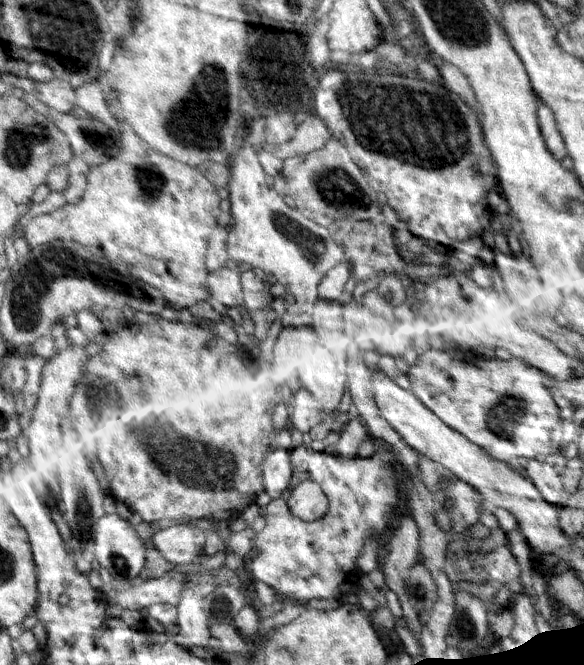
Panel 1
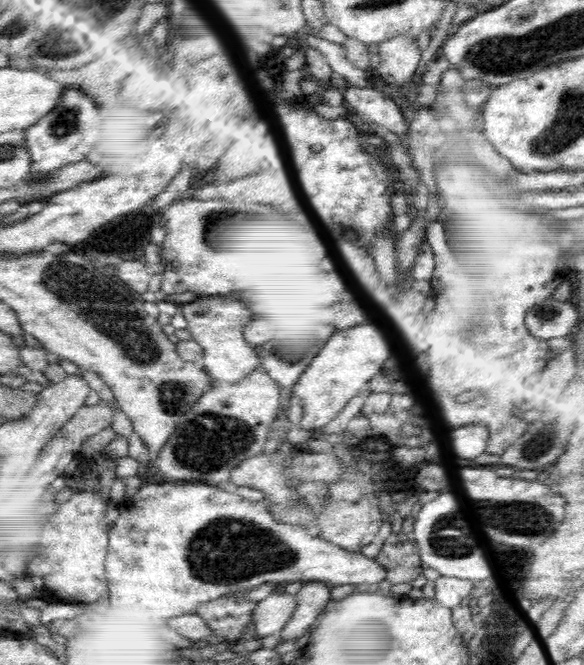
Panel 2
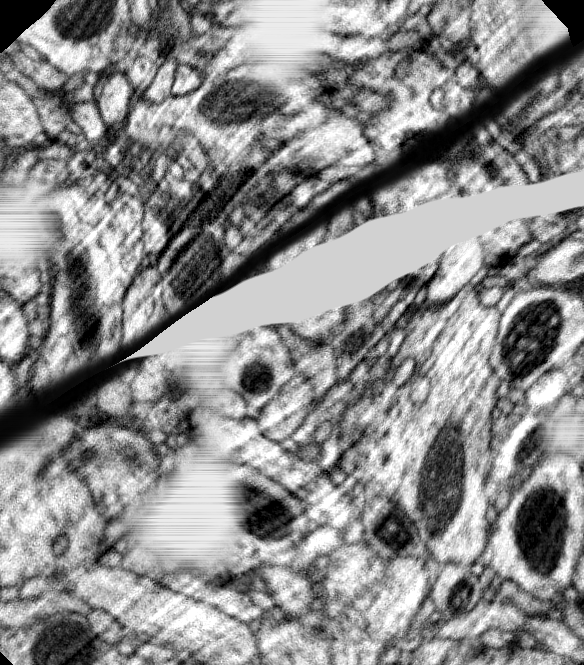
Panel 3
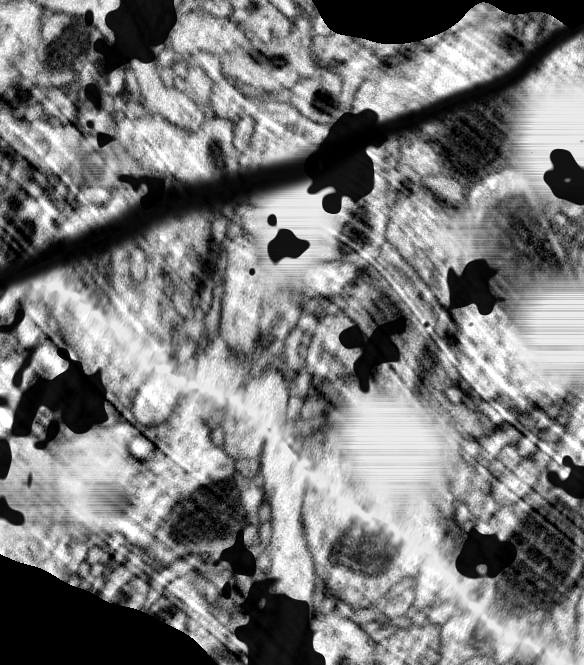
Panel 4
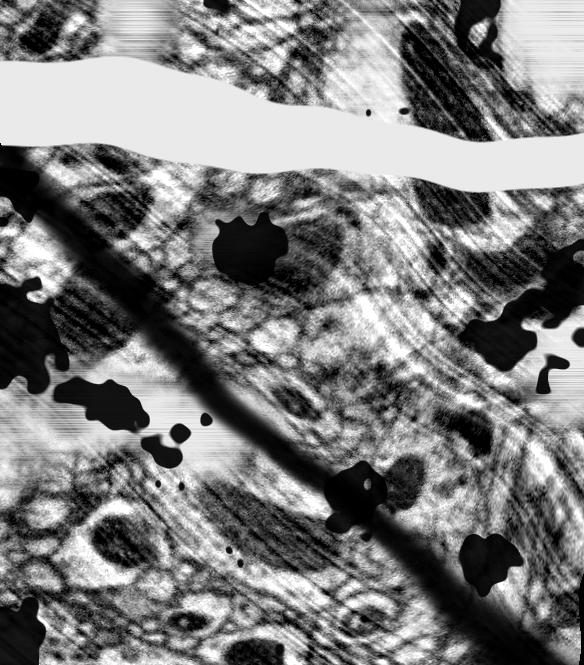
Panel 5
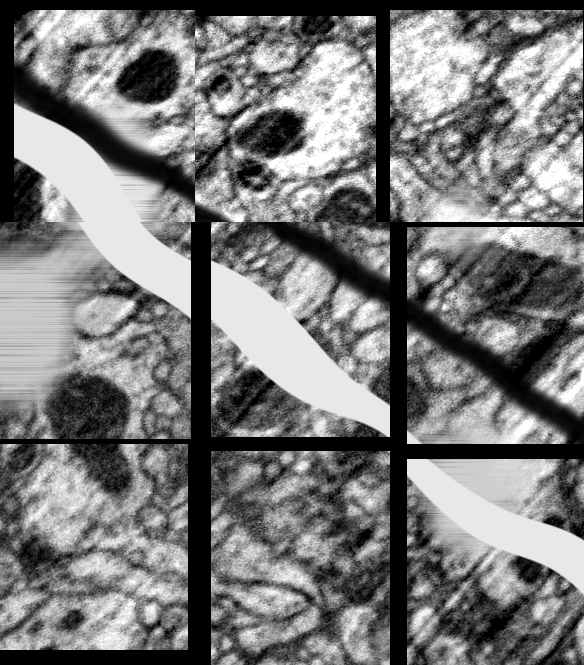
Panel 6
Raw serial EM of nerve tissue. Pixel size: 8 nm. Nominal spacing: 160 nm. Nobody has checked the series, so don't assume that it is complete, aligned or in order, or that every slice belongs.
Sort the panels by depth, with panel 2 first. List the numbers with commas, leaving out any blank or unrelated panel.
2, 6, 3, 5, 4, 1

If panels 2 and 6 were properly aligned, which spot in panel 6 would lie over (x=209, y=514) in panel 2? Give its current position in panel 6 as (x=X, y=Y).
(x=312, y=158)

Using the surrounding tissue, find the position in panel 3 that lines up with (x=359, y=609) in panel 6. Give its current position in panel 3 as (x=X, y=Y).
(x=137, y=116)

